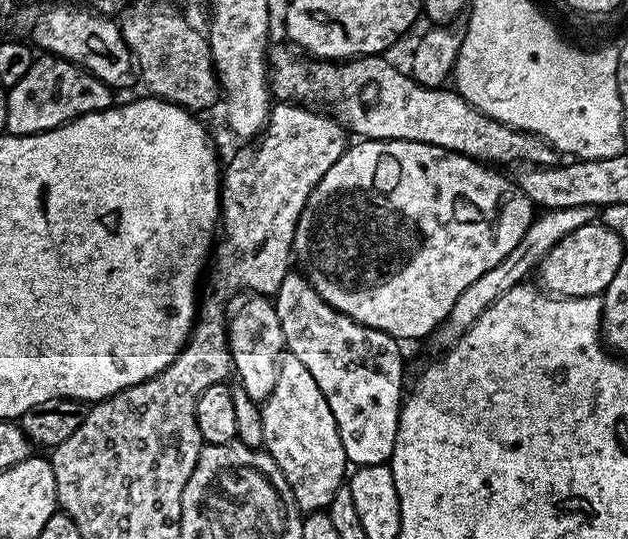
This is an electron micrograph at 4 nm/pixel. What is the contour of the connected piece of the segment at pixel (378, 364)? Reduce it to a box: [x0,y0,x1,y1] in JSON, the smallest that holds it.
[274,270,406,465]

